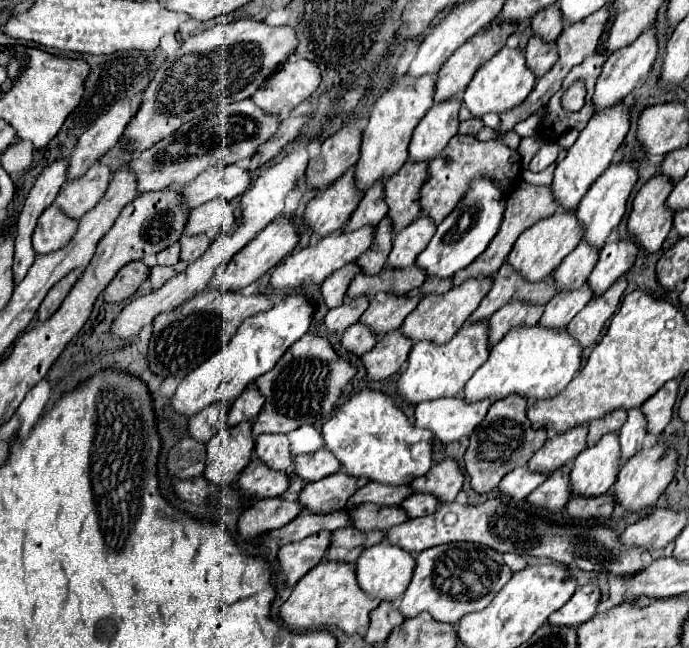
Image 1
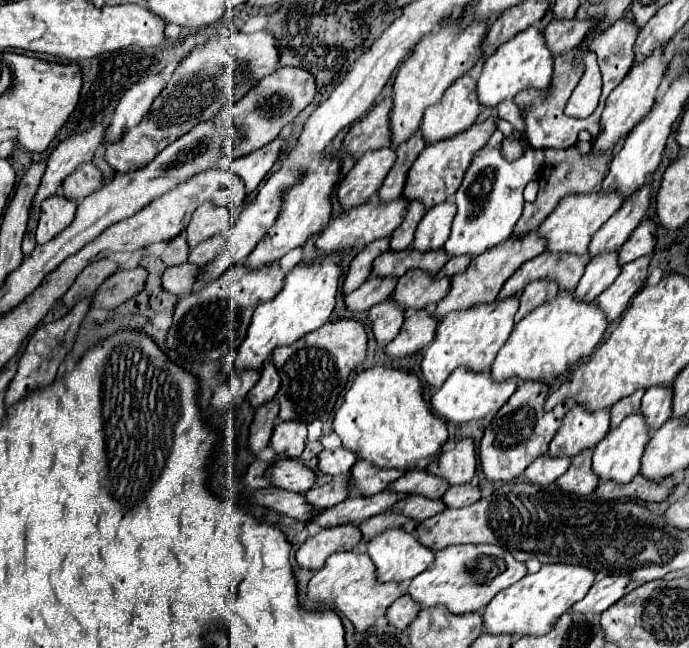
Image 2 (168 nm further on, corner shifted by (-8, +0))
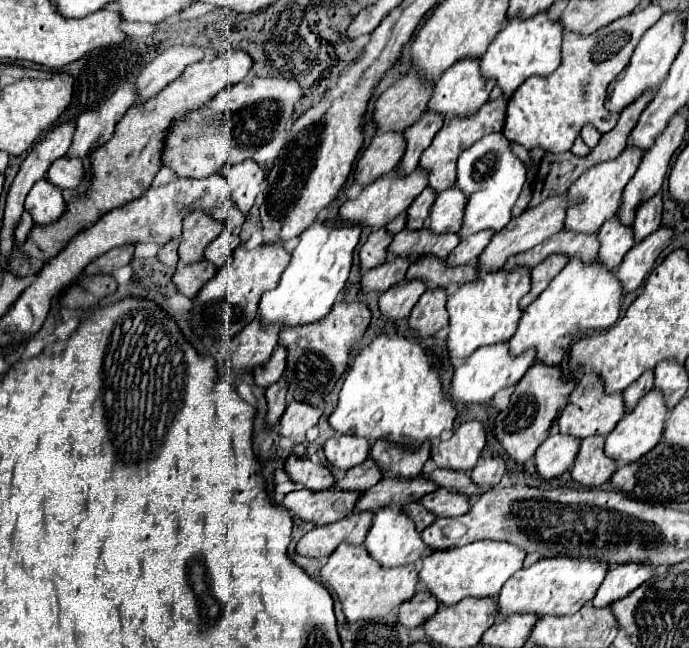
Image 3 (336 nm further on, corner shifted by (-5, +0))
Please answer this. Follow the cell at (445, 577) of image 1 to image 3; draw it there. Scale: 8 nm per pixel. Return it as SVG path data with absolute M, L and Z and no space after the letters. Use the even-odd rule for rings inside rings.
M478 540L460 548L448 550L434 550L426 556L420 564L420 582L434 594L434 598L446 606L458 604L460 600L474 596L474 598L488 598L498 596L504 582L522 568L526 552L522 548L514 548L514 544L494 542L494 540Z

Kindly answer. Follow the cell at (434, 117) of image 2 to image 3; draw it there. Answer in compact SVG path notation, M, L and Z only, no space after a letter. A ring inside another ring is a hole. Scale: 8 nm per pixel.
M466 58L438 80L428 108L438 114L468 116L488 100L492 88L494 80L486 80L480 74L480 60Z

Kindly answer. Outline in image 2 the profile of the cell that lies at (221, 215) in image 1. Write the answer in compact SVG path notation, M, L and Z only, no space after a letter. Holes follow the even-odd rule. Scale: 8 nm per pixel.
M205 202L201 204L195 212L193 212L193 218L187 226L187 242L189 242L189 248L193 250L199 242L215 236L215 234L221 234L223 230L229 228L231 224L231 218L233 218L233 212L231 208L225 208L225 206L215 206L211 202Z

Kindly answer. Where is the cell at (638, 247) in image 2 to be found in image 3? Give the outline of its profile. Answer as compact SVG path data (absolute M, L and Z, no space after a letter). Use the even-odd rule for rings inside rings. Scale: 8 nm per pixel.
M656 194L650 200L642 202L636 210L636 220L634 220L636 242L640 242L648 234L652 234L660 226L660 218L662 218L662 196Z

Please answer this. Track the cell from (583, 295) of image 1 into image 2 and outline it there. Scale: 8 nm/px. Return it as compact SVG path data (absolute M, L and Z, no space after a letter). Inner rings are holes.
M617 252L601 254L601 256L593 258L587 264L585 274L579 280L577 288L573 290L573 298L581 300L581 302L589 302L589 304L595 302L595 298L615 282L619 272L621 272L621 268L617 266Z

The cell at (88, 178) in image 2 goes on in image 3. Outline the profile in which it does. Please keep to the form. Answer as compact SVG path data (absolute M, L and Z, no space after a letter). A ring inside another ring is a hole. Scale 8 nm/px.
M58 158L52 162L52 166L48 168L48 174L46 174L46 178L62 190L64 188L76 190L82 176L84 176L84 170L82 170L80 158Z

